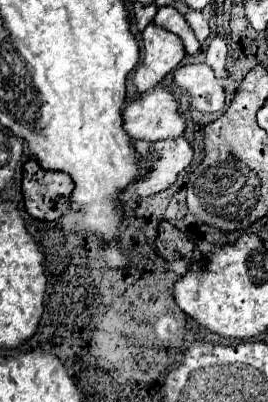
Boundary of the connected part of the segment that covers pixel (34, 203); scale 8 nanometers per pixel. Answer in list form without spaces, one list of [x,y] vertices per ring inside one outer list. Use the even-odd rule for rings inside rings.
[[[30,158],[22,166],[22,196],[26,212],[36,220],[56,220],[70,208],[74,182],[64,172],[46,172]]]

